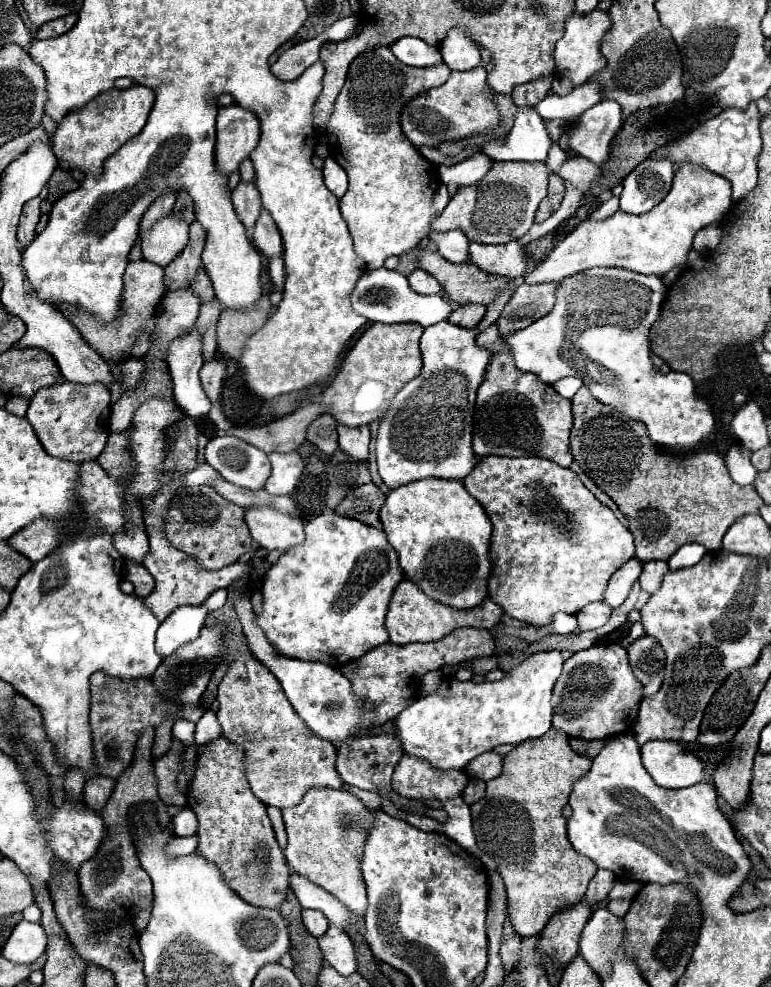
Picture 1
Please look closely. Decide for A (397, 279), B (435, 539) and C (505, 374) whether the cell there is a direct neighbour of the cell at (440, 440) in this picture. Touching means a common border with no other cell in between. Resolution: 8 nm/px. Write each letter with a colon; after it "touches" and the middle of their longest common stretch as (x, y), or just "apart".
A: touches (436, 322)
B: touches (427, 478)
C: touches (478, 388)

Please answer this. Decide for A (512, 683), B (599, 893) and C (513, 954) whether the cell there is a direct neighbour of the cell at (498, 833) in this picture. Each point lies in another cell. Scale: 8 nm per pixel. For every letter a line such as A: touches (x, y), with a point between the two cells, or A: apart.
A: touches (533, 738)
B: touches (589, 883)
C: touches (513, 926)

